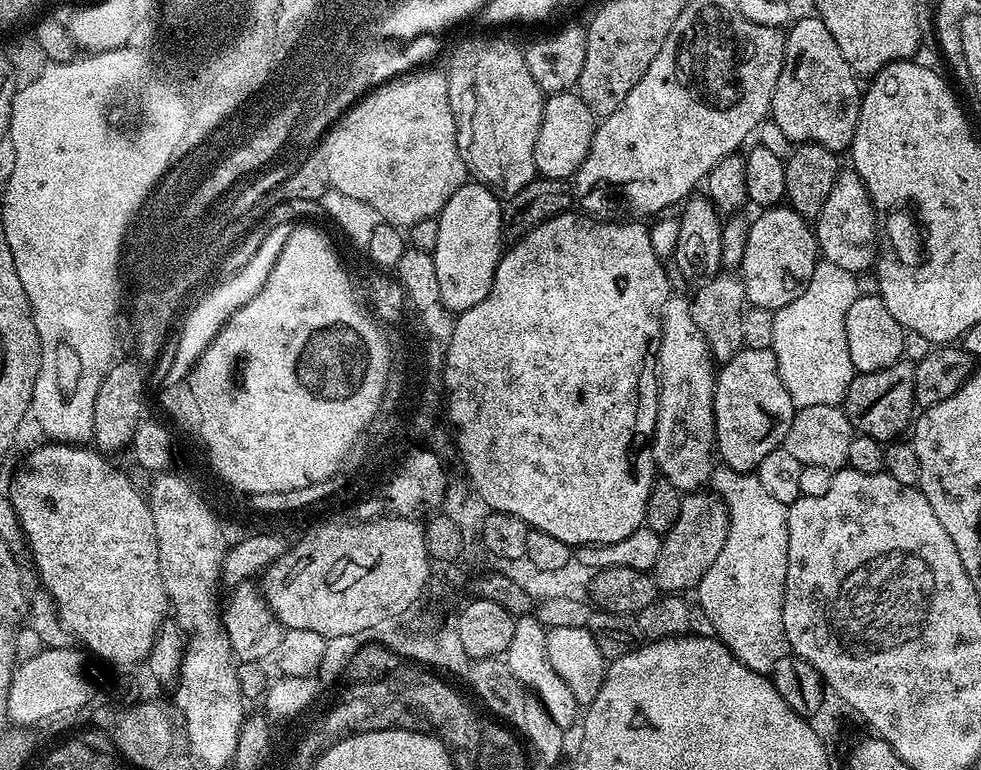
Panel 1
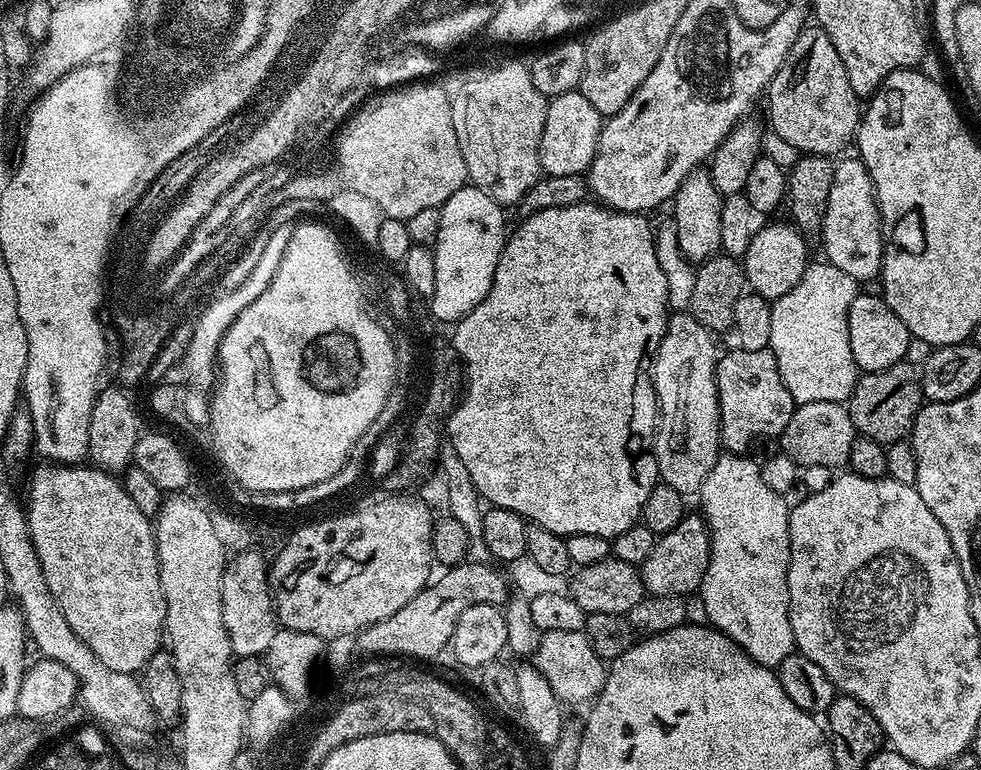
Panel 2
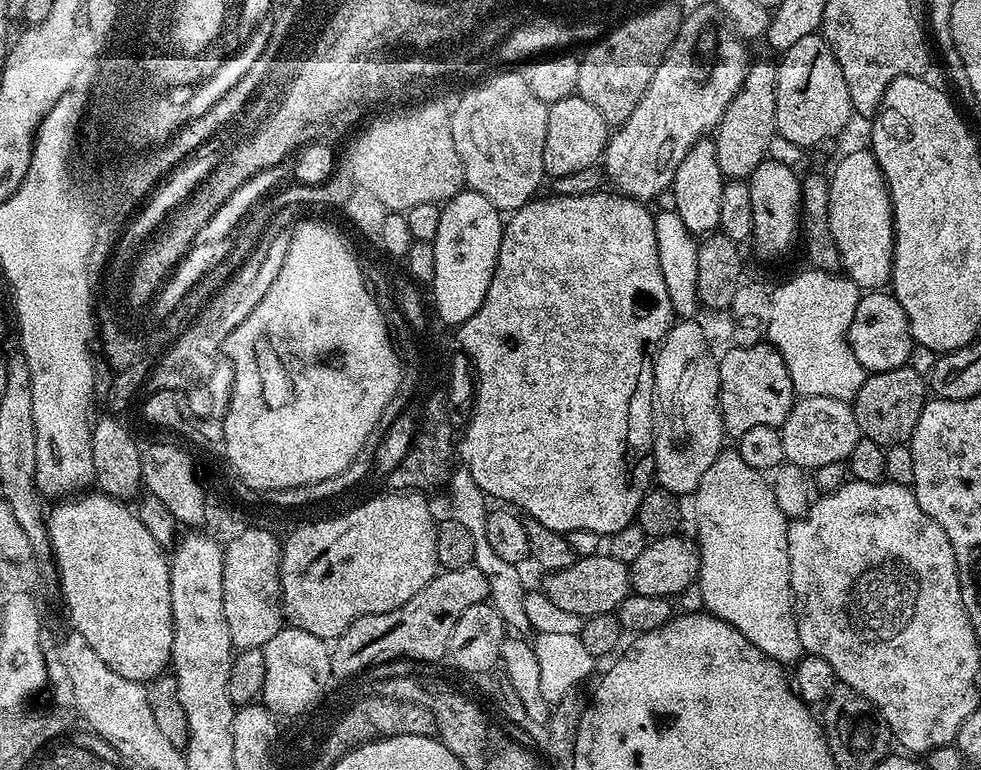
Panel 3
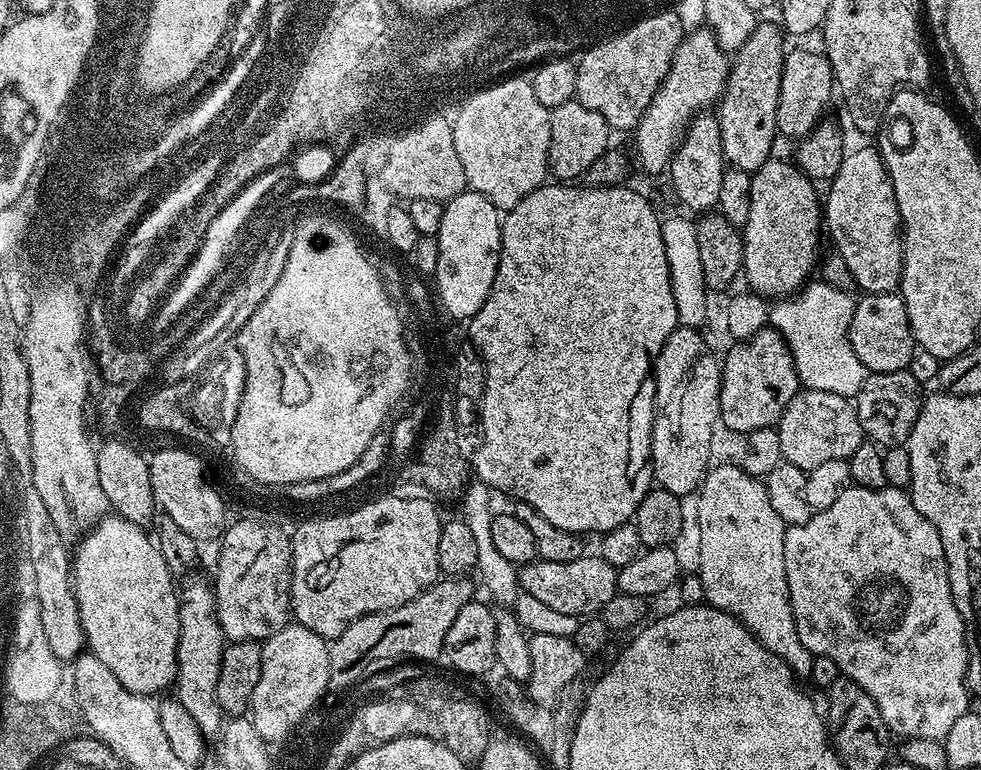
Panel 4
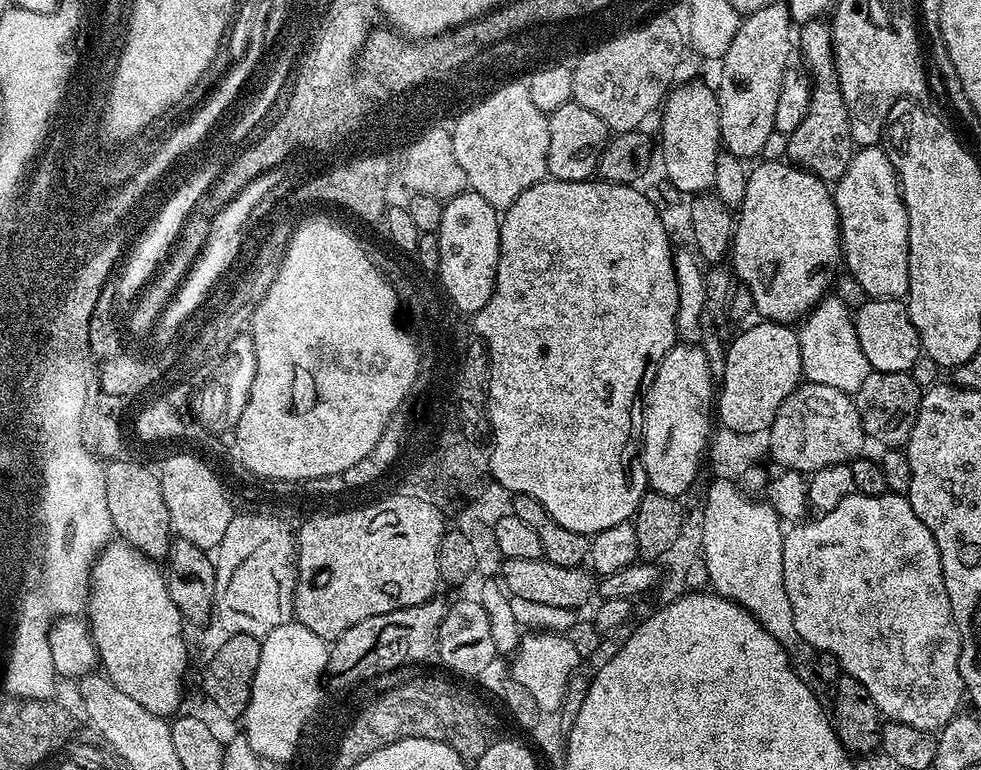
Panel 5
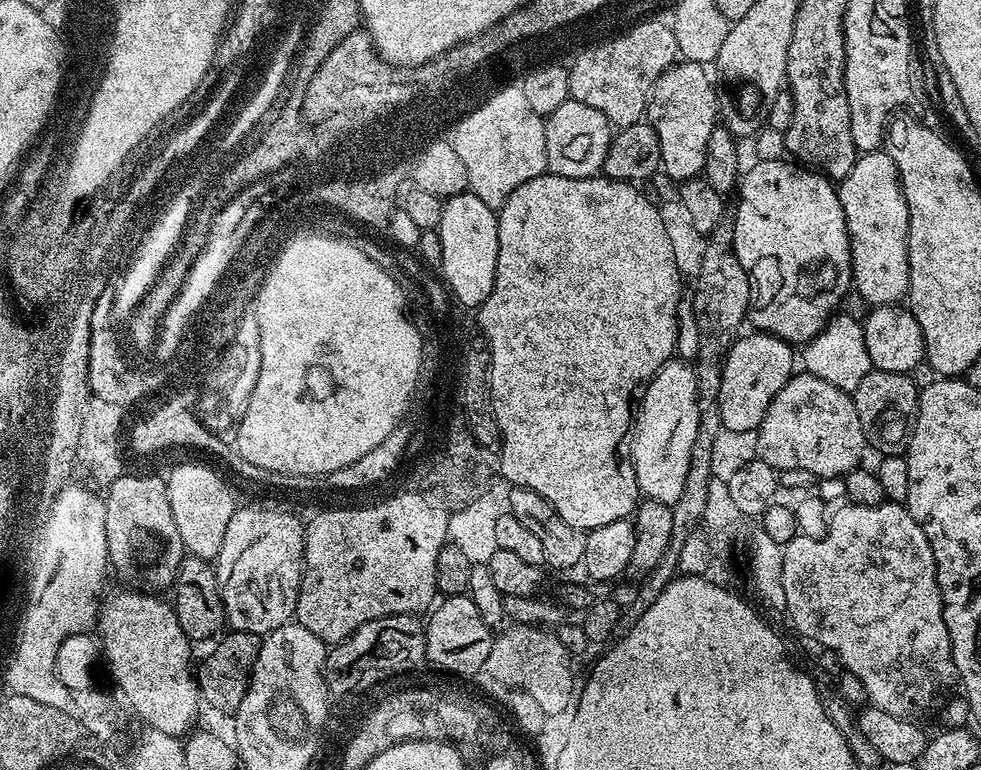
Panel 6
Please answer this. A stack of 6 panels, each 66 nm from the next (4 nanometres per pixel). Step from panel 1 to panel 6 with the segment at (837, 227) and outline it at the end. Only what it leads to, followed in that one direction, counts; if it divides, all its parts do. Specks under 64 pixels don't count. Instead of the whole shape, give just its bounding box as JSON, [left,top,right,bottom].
[838,150,910,305]

